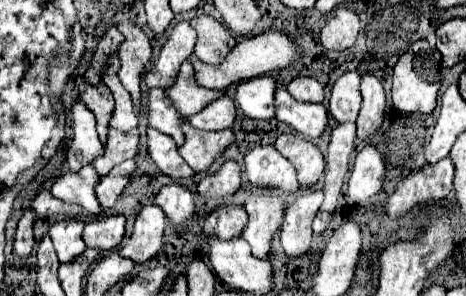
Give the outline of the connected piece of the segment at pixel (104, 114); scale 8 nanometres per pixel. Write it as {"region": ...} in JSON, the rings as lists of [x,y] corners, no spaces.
{"region":[[[101,82],[97,86],[93,84],[85,84],[85,90],[81,92],[81,102],[95,114],[97,118],[97,132],[99,132],[99,138],[101,142],[107,140],[107,126],[109,126],[109,118],[111,118],[111,112],[113,112],[113,96],[111,92],[107,90],[107,86]]]}

